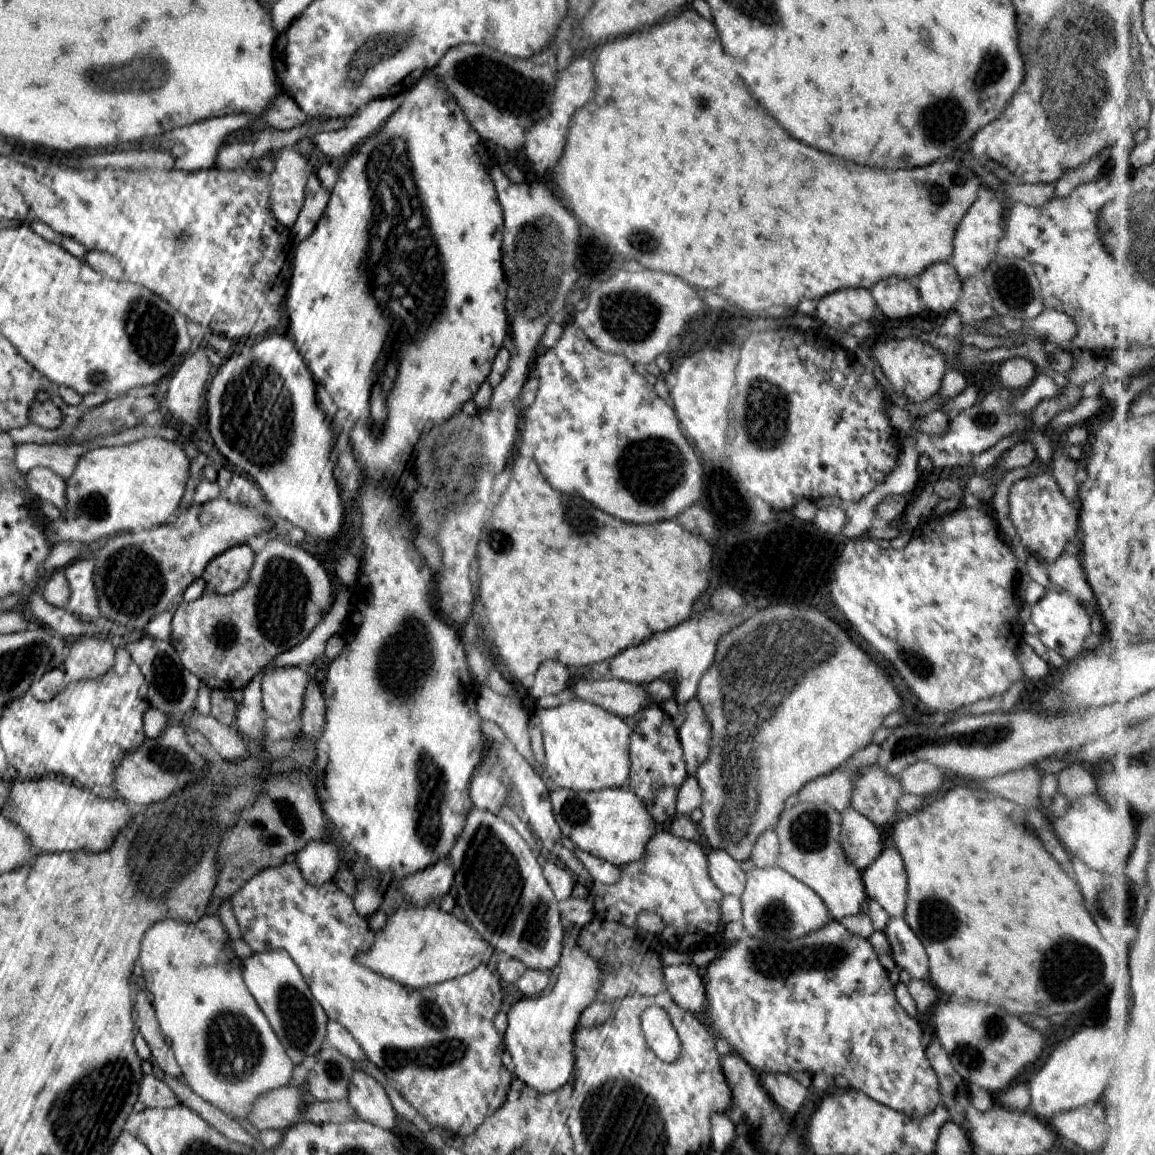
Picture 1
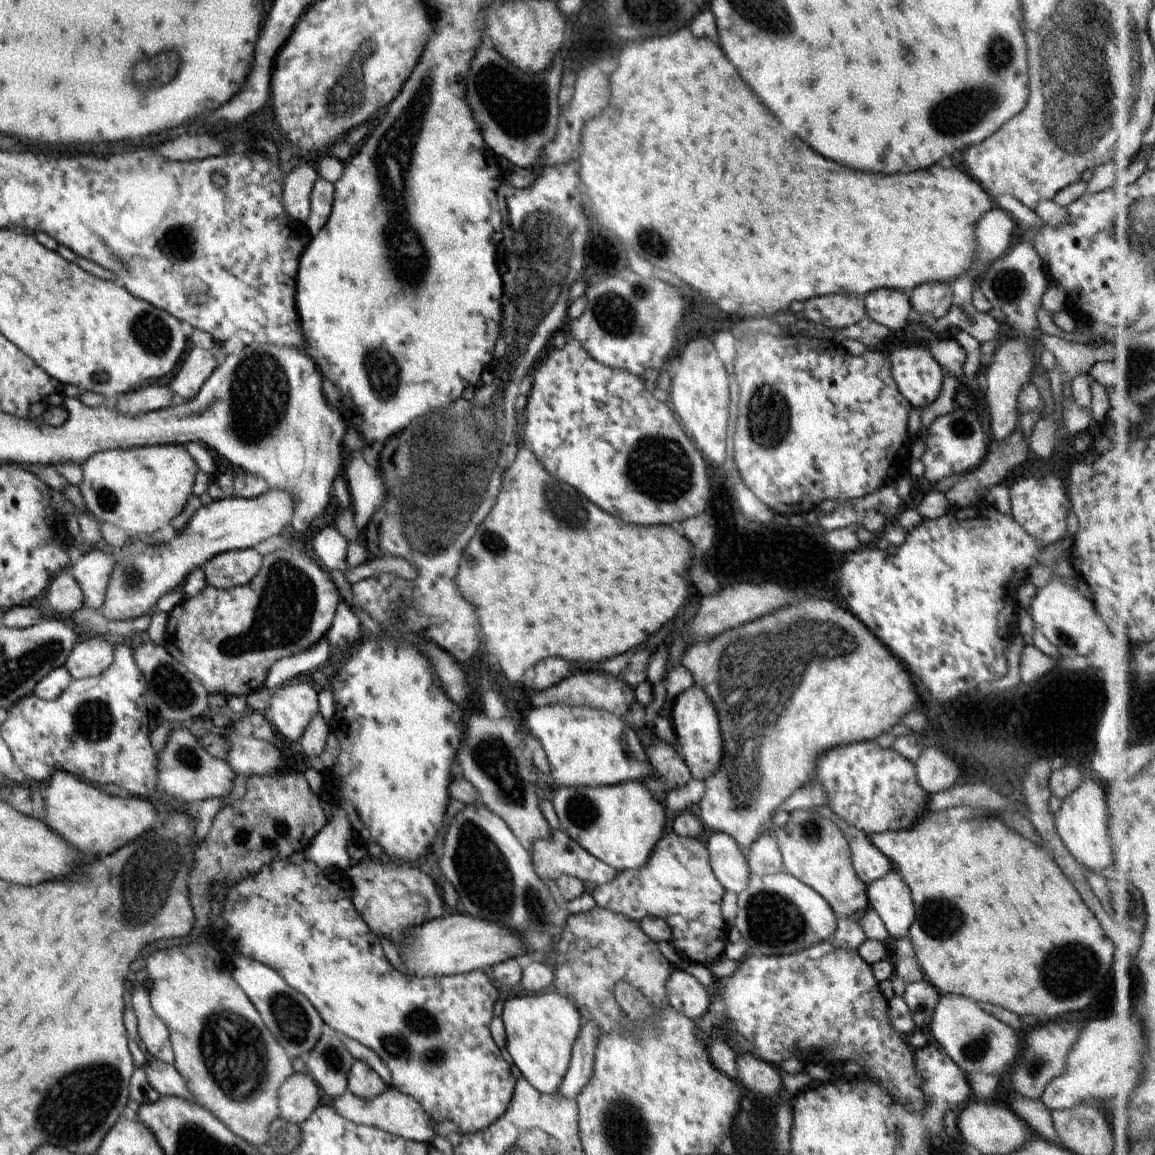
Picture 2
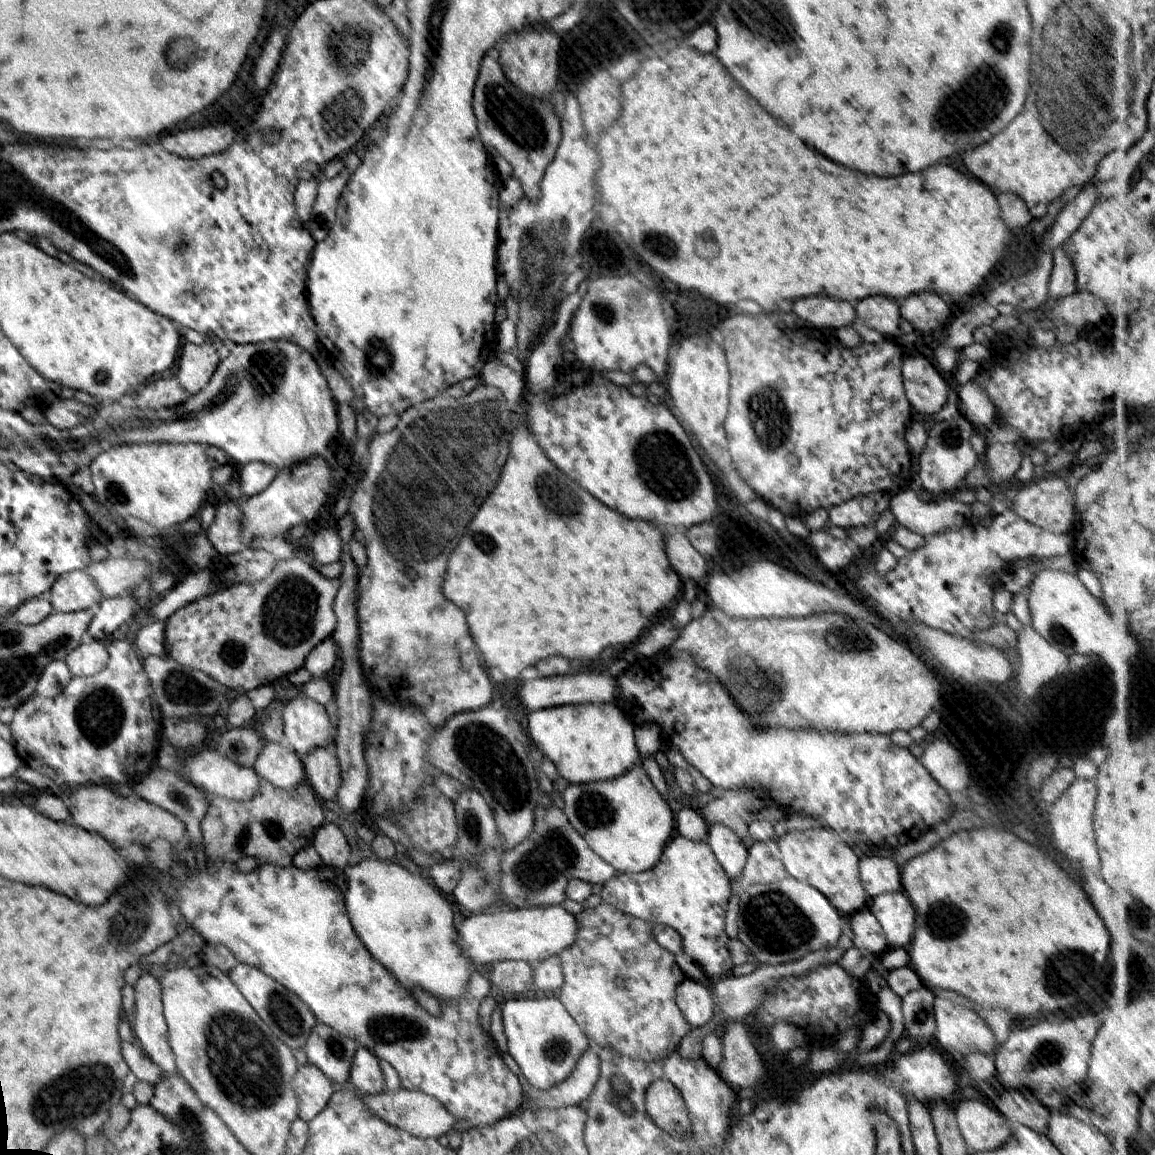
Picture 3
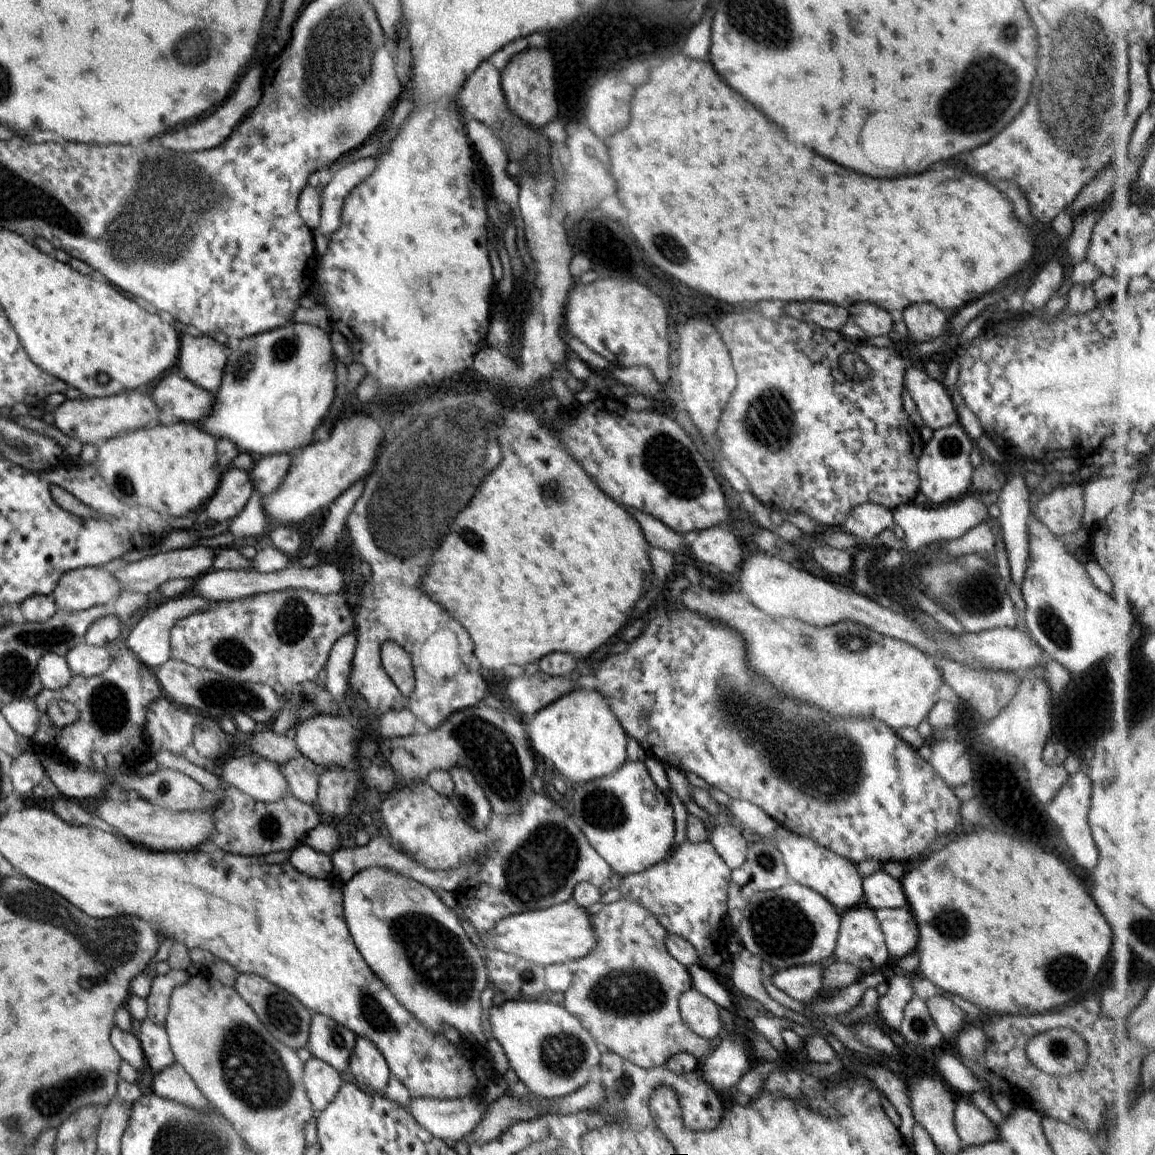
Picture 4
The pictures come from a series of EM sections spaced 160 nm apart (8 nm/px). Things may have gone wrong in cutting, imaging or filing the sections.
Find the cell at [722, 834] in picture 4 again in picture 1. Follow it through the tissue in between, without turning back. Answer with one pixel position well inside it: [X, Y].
[728, 875]

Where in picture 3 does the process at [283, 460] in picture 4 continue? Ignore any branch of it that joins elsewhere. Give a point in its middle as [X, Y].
[254, 478]

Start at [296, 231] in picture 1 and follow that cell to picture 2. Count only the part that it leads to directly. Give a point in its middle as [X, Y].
[322, 197]

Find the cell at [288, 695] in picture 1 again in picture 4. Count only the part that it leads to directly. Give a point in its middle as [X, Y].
[327, 740]

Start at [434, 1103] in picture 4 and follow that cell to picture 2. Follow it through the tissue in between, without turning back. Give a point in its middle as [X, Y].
[393, 1112]

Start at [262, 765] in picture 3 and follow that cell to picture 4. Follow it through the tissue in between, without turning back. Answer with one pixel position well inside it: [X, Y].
[302, 775]

